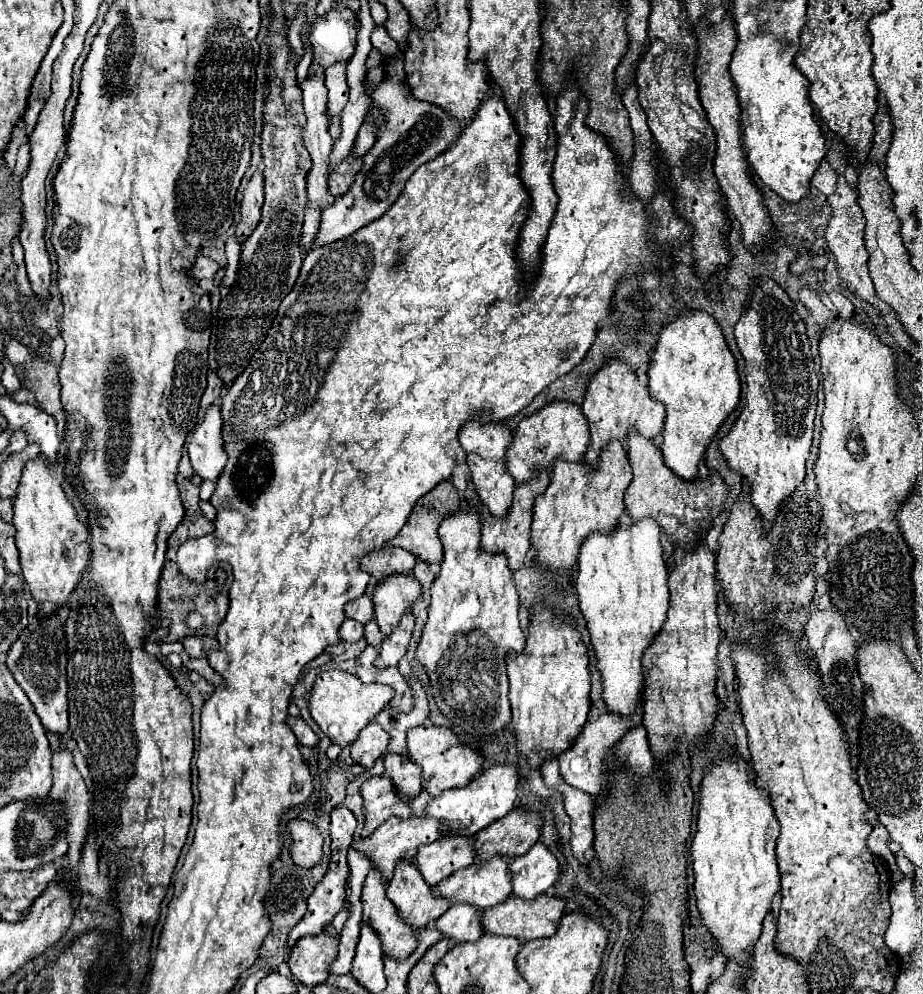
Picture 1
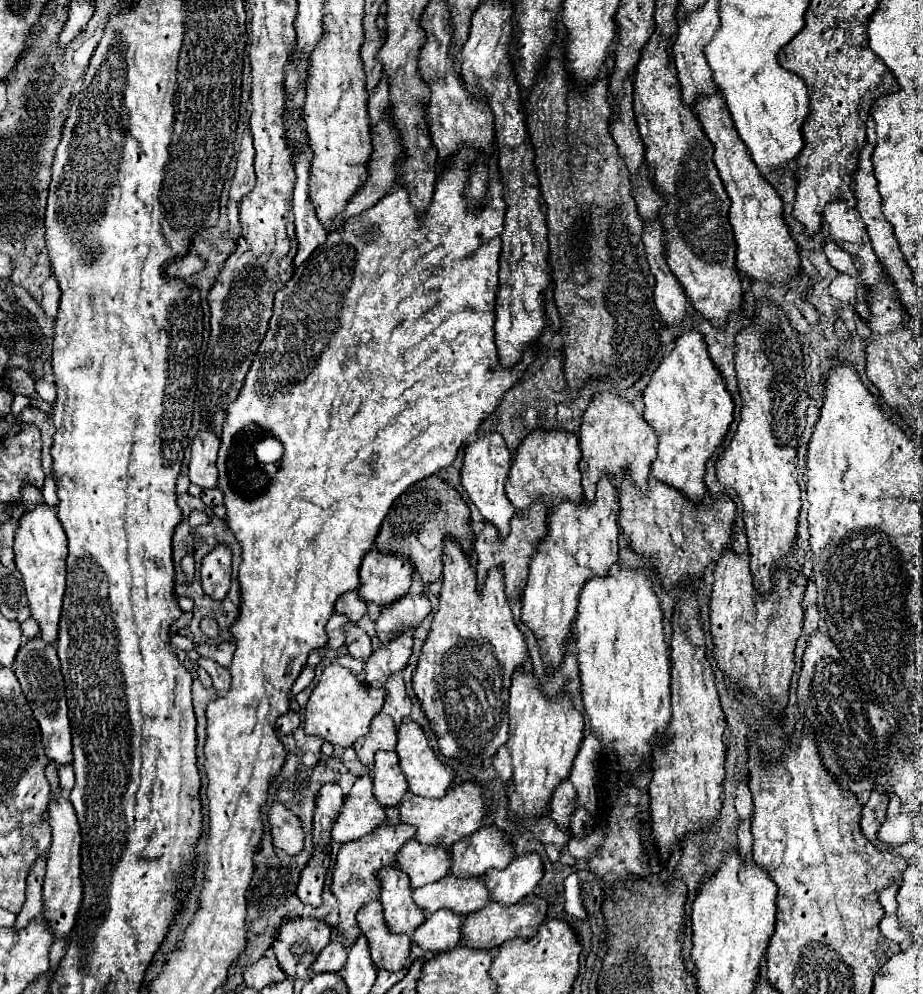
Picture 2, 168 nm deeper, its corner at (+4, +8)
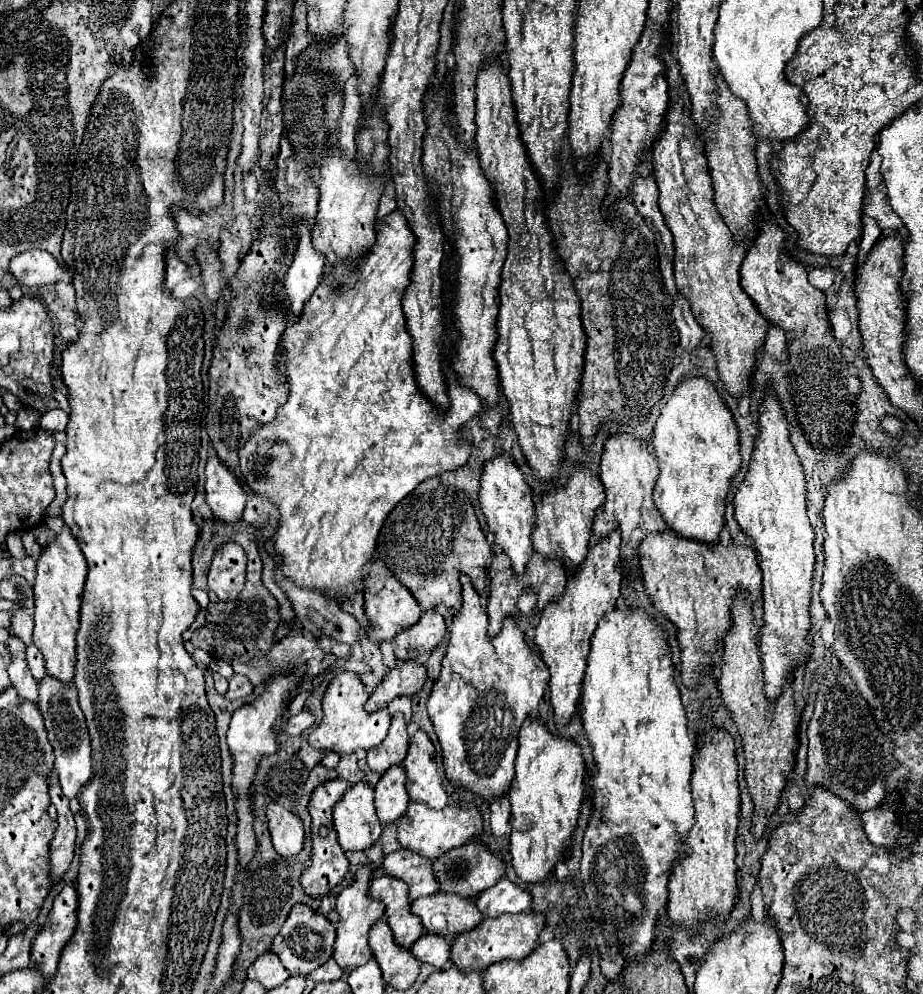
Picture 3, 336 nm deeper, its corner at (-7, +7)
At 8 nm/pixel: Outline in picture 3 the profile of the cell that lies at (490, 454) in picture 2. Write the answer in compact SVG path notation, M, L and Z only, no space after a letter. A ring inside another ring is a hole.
M502 455L492 461L486 461L482 467L480 477L480 505L482 513L486 515L486 523L490 533L494 535L496 547L502 549L512 561L512 571L522 575L530 557L532 557L532 513L534 513L534 499L528 483L524 481L522 471L516 467L512 457Z

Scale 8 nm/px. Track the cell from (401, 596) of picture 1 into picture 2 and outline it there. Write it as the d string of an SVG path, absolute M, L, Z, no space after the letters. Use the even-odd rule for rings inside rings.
M405 594L397 604L387 604L375 622L377 636L383 644L393 640L399 632L415 628L431 612L431 602L427 594Z

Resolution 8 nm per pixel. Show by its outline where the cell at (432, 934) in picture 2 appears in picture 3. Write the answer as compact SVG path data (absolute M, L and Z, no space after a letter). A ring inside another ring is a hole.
M424 933L410 947L410 951L418 961L428 963L436 969L446 967L448 961L450 961L450 943L448 943L448 939L442 937L442 935L434 935L434 933Z

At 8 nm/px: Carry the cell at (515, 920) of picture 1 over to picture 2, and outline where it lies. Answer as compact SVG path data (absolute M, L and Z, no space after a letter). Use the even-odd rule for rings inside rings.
M525 898L519 904L513 904L513 908L501 908L501 904L489 904L473 914L467 914L463 920L463 938L461 944L467 944L469 948L497 948L509 938L531 938L537 934L541 922L547 914L547 902L543 898Z

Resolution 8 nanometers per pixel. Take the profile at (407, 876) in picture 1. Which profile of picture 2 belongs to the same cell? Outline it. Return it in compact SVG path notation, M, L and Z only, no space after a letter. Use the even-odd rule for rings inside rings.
M389 866L383 868L379 874L381 880L381 902L385 908L385 920L395 934L413 936L413 932L425 922L425 910L413 904L413 888L409 878L401 868Z

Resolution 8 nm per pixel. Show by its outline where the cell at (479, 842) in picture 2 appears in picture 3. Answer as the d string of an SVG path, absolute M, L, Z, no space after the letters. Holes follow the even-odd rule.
M472 841L472 843L466 843L462 847L450 849L448 853L440 855L434 861L434 877L440 885L440 891L450 891L450 893L456 893L464 899L478 897L478 893L496 885L502 875L504 875L502 857L496 853L490 853L490 849L486 845L482 845L480 841Z

